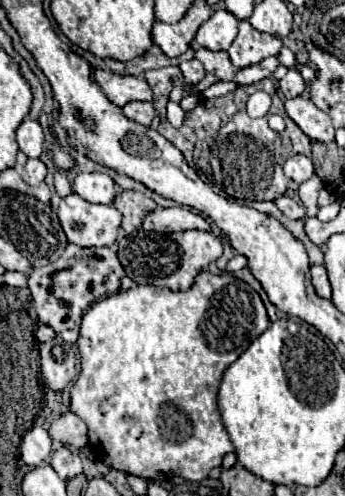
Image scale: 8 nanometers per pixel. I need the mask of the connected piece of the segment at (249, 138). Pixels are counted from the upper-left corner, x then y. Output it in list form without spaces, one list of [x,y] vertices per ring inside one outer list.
[[[263,79],[259,83],[253,83],[249,87],[239,87],[231,93],[225,95],[225,103],[229,107],[235,107],[235,115],[231,115],[231,119],[227,119],[227,123],[223,123],[223,127],[219,127],[219,135],[215,139],[217,147],[219,147],[219,157],[221,157],[221,165],[223,165],[223,185],[227,195],[241,199],[241,201],[275,201],[277,197],[281,197],[287,191],[287,179],[283,175],[283,167],[279,165],[279,151],[283,147],[279,147],[277,143],[281,141],[281,135],[275,133],[273,129],[269,129],[267,125],[267,117],[261,119],[251,119],[245,111],[245,103],[247,97],[255,91],[265,91],[273,97],[273,105],[271,105],[271,113],[279,113],[285,117],[287,127],[297,127],[283,109],[283,101],[275,95],[275,83],[271,79]]]

